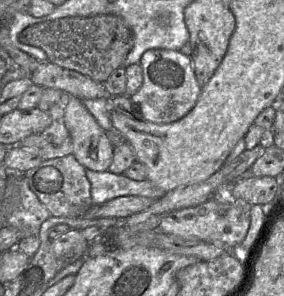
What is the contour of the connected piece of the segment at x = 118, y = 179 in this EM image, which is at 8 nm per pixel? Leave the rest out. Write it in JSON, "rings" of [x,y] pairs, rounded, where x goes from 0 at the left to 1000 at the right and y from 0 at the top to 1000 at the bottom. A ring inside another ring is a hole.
{"rings":[[[299,571],[303,598],[320,625],[320,679],[327,696],[359,689],[430,662],[486,662],[535,672],[574,666],[585,649],[518,605],[475,611],[433,588],[377,578],[342,581]]]}

